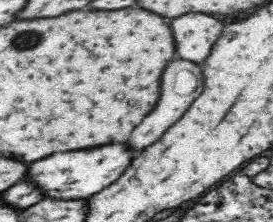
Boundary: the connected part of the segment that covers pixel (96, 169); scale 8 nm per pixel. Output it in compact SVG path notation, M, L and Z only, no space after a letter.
M108 144L108 146L90 148L90 150L62 152L62 154L52 154L48 158L34 162L30 166L30 174L26 176L26 180L36 182L44 190L46 198L62 198L62 200L90 198L92 194L116 182L122 176L122 172L126 172L132 160L134 160L134 154L130 146L126 144Z

